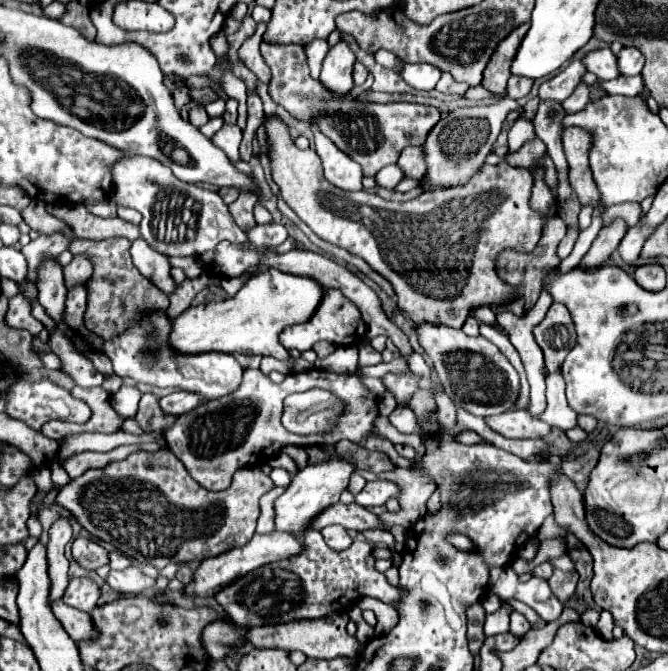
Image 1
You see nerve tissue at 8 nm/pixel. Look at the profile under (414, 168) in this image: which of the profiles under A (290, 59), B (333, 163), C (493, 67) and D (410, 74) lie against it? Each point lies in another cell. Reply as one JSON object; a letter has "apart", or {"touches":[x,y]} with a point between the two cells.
{"A":{"touches":[403,149]},"B":"apart","C":"apart","D":"apart"}

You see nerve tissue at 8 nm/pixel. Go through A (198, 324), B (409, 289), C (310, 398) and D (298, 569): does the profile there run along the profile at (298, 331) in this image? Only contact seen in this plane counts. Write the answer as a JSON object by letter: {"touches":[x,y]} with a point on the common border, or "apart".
{"A":{"touches":[299,323]},"B":"apart","C":"apart","D":"apart"}

